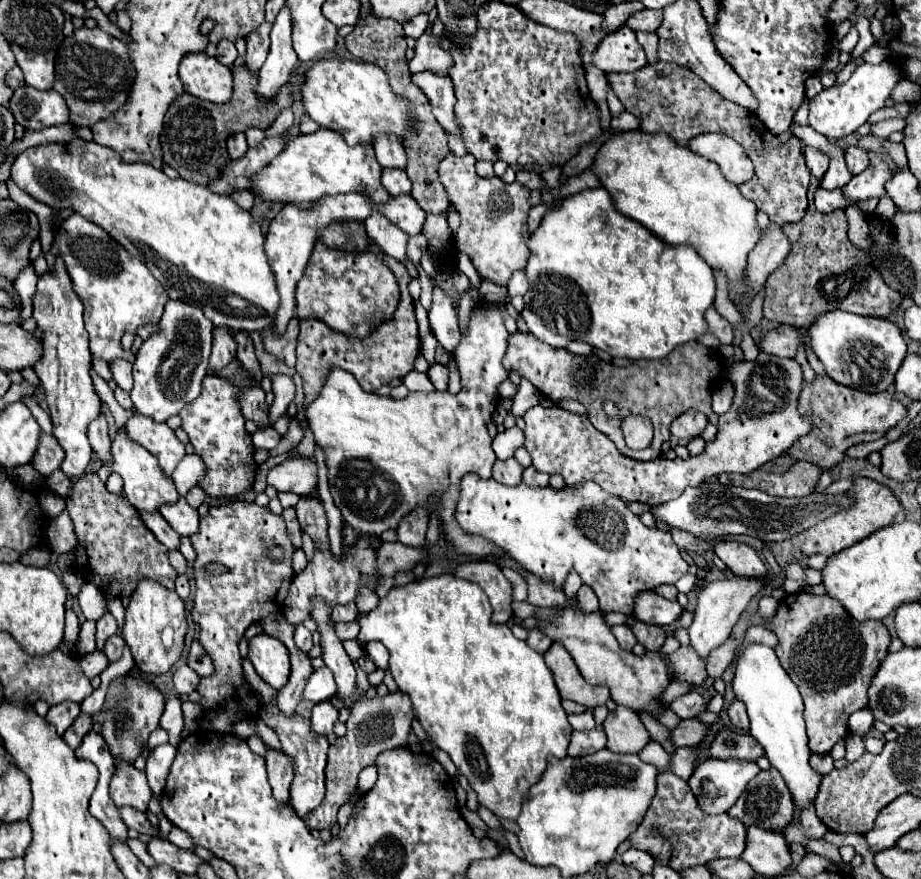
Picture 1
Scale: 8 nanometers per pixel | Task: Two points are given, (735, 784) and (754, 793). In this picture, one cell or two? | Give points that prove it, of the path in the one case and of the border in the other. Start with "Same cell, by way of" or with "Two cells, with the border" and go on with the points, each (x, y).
Two cells, with the border (728, 813), (745, 791), (747, 784), (762, 771)

